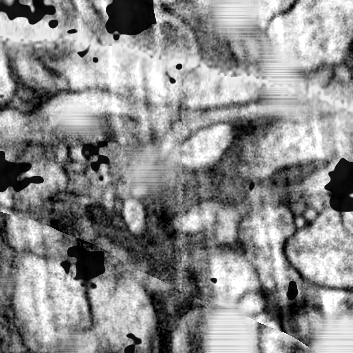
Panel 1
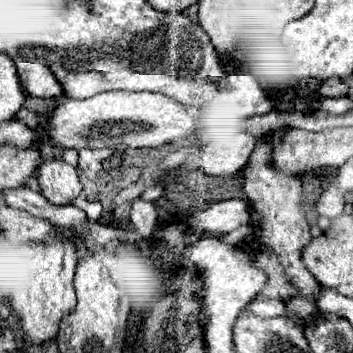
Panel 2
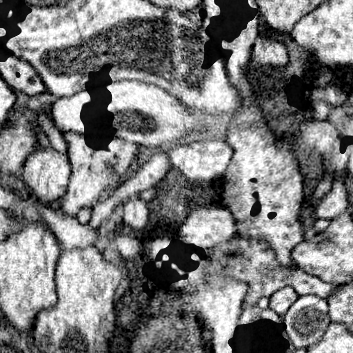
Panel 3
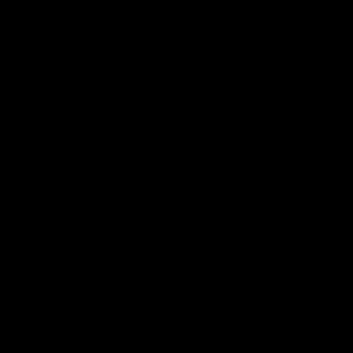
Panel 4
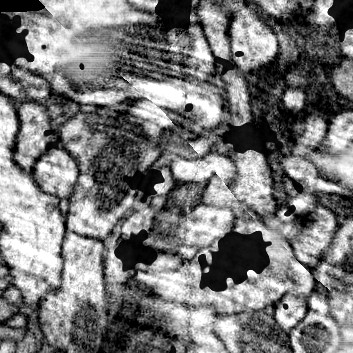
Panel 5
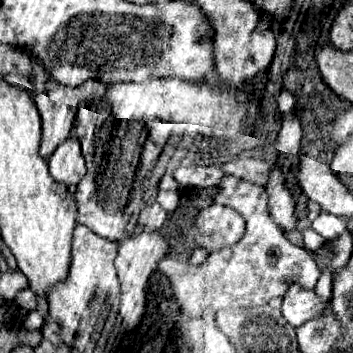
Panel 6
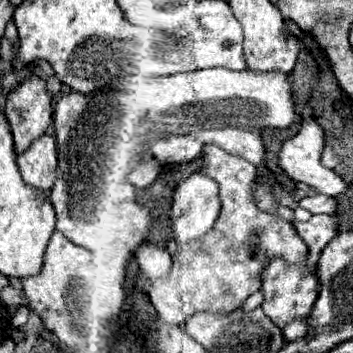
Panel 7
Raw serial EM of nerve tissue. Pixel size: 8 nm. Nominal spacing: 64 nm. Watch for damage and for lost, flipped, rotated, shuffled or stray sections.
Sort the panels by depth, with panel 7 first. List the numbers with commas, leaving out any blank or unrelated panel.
7, 6, 5, 3, 2, 1

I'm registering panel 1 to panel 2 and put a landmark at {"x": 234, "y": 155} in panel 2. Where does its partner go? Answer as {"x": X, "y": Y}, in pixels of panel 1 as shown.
{"x": 212, "y": 148}

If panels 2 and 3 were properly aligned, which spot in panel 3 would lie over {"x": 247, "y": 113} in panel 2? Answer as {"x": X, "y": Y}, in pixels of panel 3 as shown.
{"x": 229, "y": 117}

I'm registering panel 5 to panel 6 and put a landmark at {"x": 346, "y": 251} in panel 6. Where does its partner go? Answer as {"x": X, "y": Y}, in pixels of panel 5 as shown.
{"x": 323, "y": 230}

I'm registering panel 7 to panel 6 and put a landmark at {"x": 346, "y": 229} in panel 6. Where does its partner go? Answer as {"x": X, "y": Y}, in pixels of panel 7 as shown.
{"x": 339, "y": 208}

